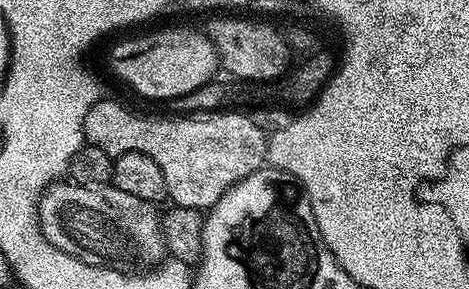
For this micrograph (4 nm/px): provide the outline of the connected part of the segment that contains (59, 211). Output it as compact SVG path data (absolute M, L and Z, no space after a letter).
M51 184L40 195L40 229L58 250L88 264L121 270L152 270L165 259L162 216L157 205L111 186Z

